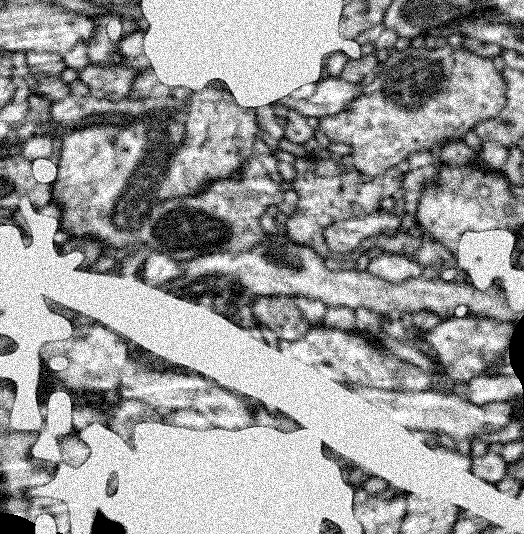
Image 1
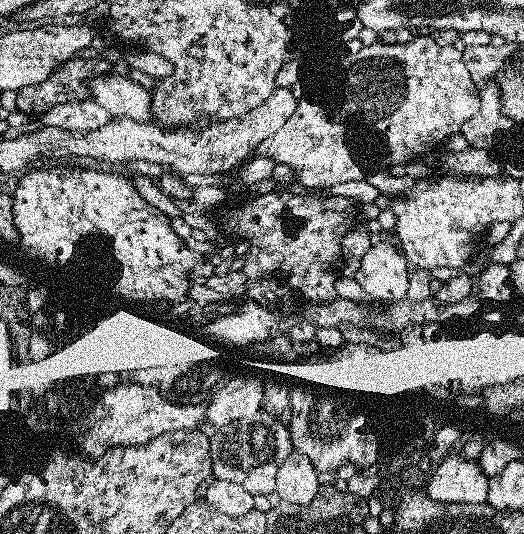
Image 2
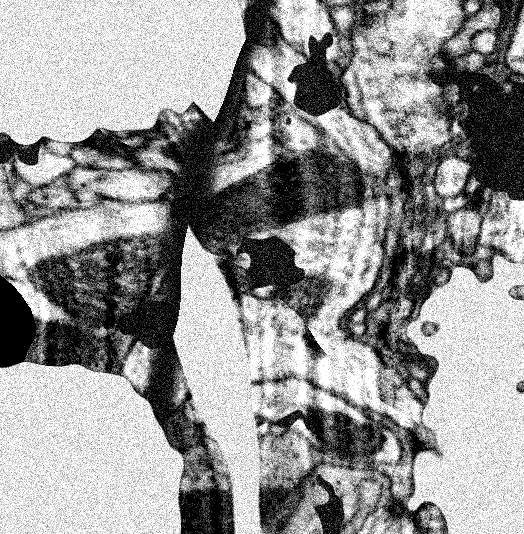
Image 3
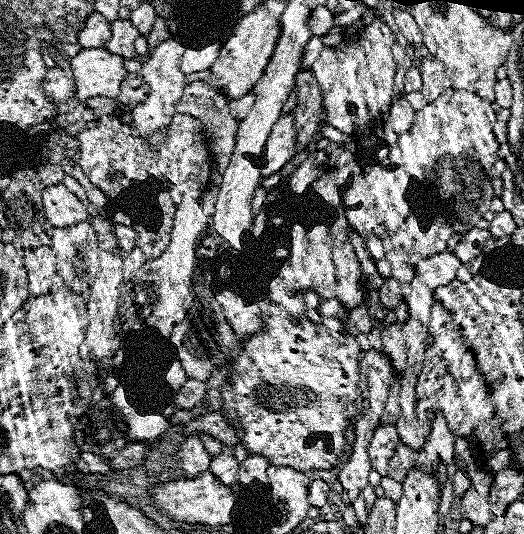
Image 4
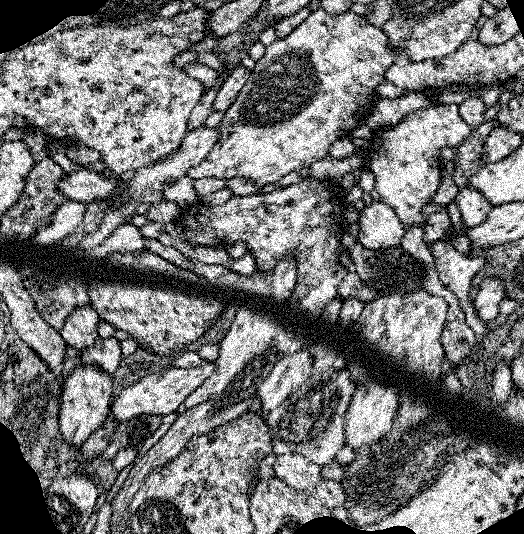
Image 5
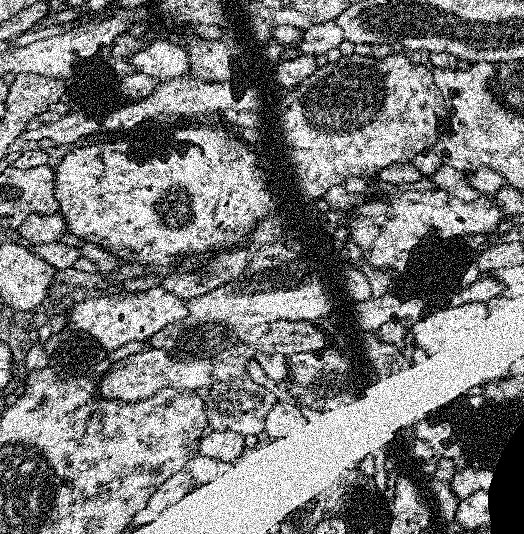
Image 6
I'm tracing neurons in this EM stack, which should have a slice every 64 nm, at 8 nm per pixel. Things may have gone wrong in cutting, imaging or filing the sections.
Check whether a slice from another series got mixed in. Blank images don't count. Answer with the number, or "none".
3

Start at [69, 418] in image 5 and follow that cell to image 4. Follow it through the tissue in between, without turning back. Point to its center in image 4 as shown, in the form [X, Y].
[202, 500]

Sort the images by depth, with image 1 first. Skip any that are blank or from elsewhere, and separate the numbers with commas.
1, 4, 6, 2, 5

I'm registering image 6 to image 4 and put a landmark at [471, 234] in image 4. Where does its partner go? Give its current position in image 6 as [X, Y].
[307, 73]

